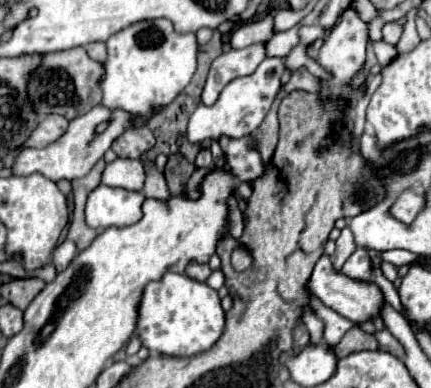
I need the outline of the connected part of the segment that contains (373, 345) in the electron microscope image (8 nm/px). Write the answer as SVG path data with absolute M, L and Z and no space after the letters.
M351 327L343 335L343 339L337 345L333 345L333 353L337 353L337 359L343 359L349 353L363 351L363 349L375 351L375 349L379 349L379 345L377 345L377 339L369 333L365 333L361 327Z

